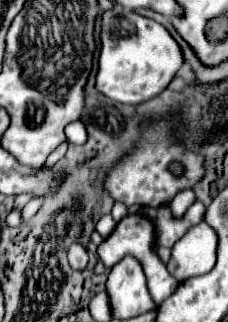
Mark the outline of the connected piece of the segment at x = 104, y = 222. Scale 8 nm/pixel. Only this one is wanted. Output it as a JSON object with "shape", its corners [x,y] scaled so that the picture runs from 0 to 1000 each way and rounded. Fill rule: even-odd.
{"shape":[[[482,665],[461,668],[452,680],[434,680],[434,693],[417,699],[417,711],[443,724],[443,736],[469,739],[504,711],[504,686]]]}

